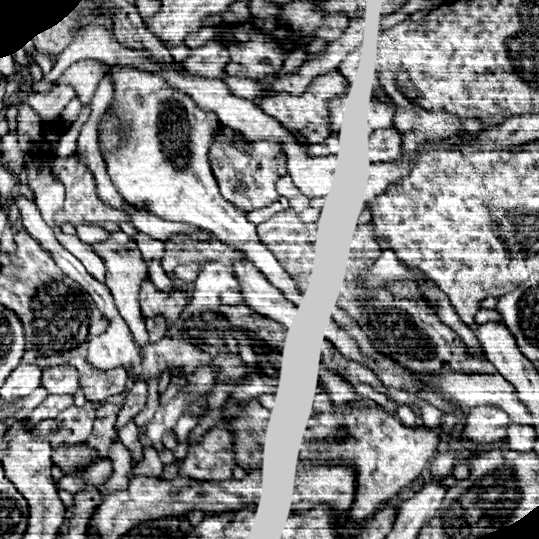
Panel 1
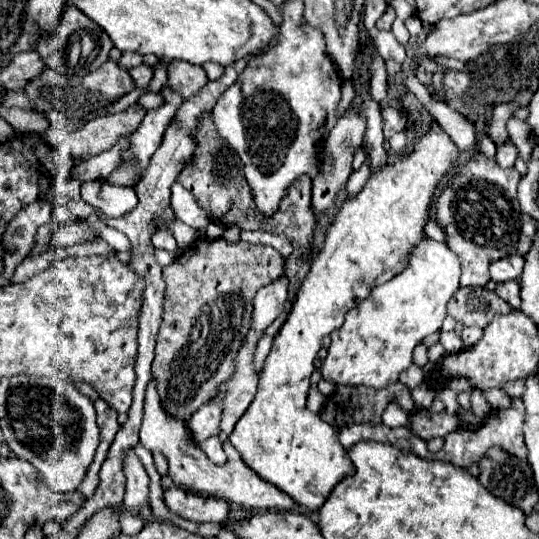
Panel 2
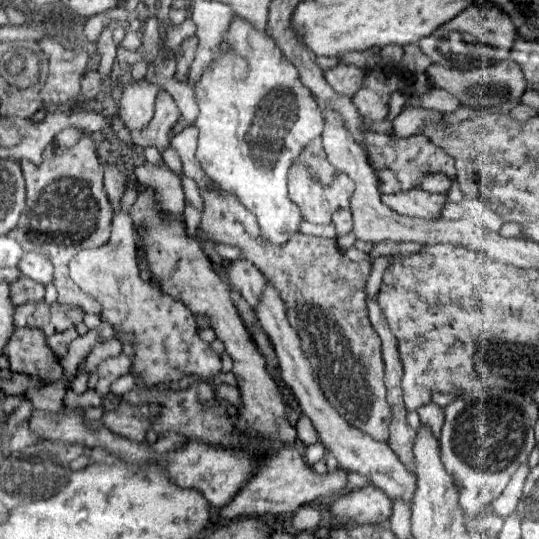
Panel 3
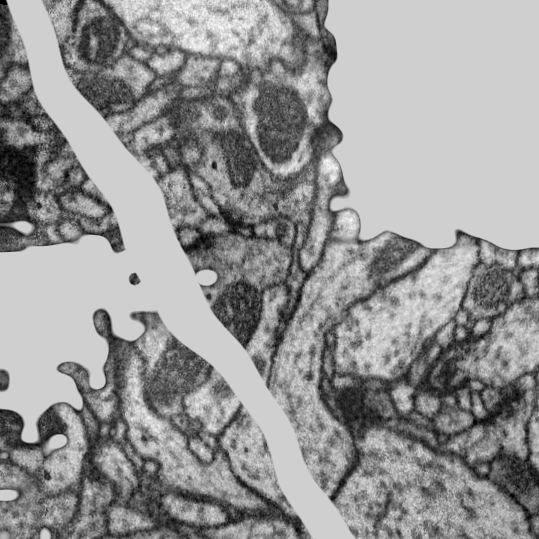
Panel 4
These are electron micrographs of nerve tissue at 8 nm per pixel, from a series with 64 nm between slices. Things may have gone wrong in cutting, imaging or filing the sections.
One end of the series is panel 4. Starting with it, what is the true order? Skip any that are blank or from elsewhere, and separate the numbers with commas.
4, 2, 3, 1

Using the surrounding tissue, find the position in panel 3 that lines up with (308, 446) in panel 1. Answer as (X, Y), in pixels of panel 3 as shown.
(205, 432)

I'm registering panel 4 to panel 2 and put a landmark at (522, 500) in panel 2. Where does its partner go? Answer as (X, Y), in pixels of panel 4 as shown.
(527, 498)

